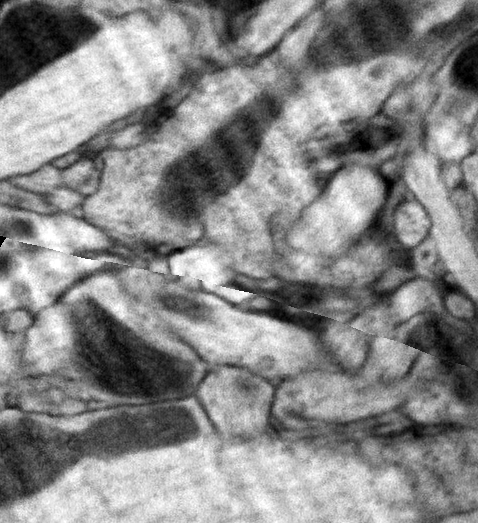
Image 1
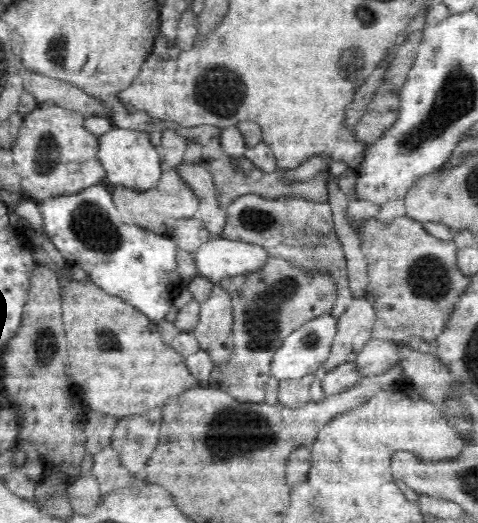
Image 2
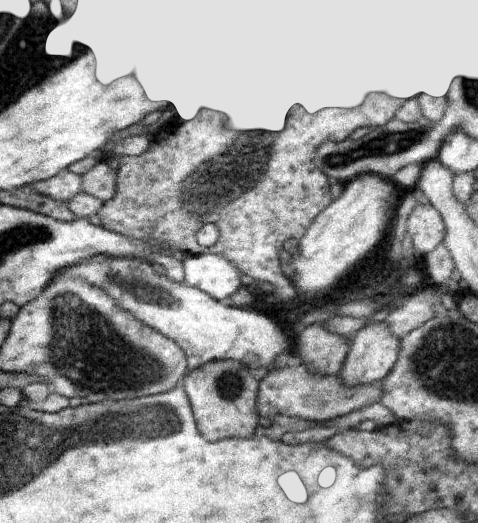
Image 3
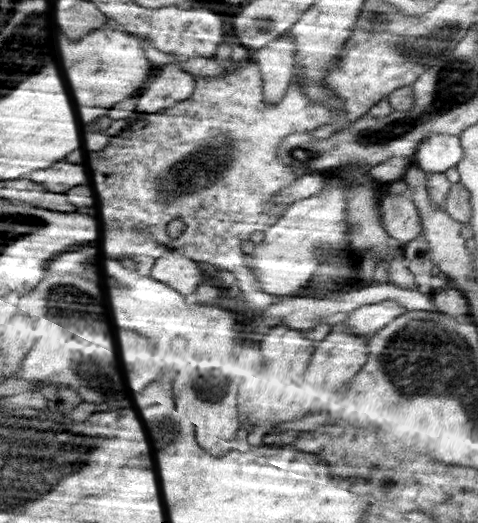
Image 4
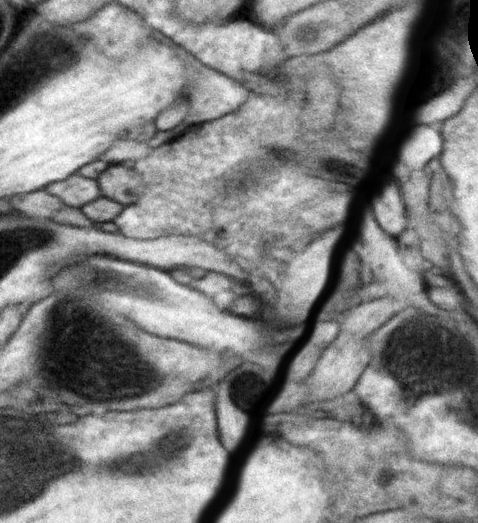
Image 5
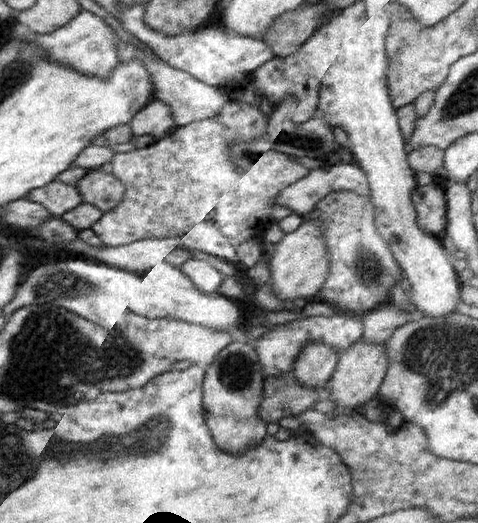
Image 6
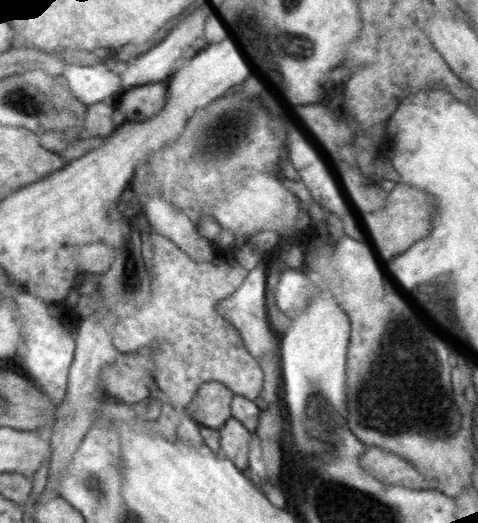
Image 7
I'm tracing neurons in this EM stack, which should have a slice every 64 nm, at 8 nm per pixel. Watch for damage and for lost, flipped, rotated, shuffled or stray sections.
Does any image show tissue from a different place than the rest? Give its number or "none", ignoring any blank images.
2

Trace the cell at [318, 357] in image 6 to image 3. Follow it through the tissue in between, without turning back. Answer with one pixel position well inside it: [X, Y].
[326, 352]

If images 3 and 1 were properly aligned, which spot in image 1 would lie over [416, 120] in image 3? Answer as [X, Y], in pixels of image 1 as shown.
[401, 115]

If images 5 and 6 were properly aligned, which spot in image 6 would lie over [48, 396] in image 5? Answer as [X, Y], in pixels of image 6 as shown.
[27, 402]

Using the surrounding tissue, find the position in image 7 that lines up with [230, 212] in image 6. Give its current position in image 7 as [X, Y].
[217, 285]

